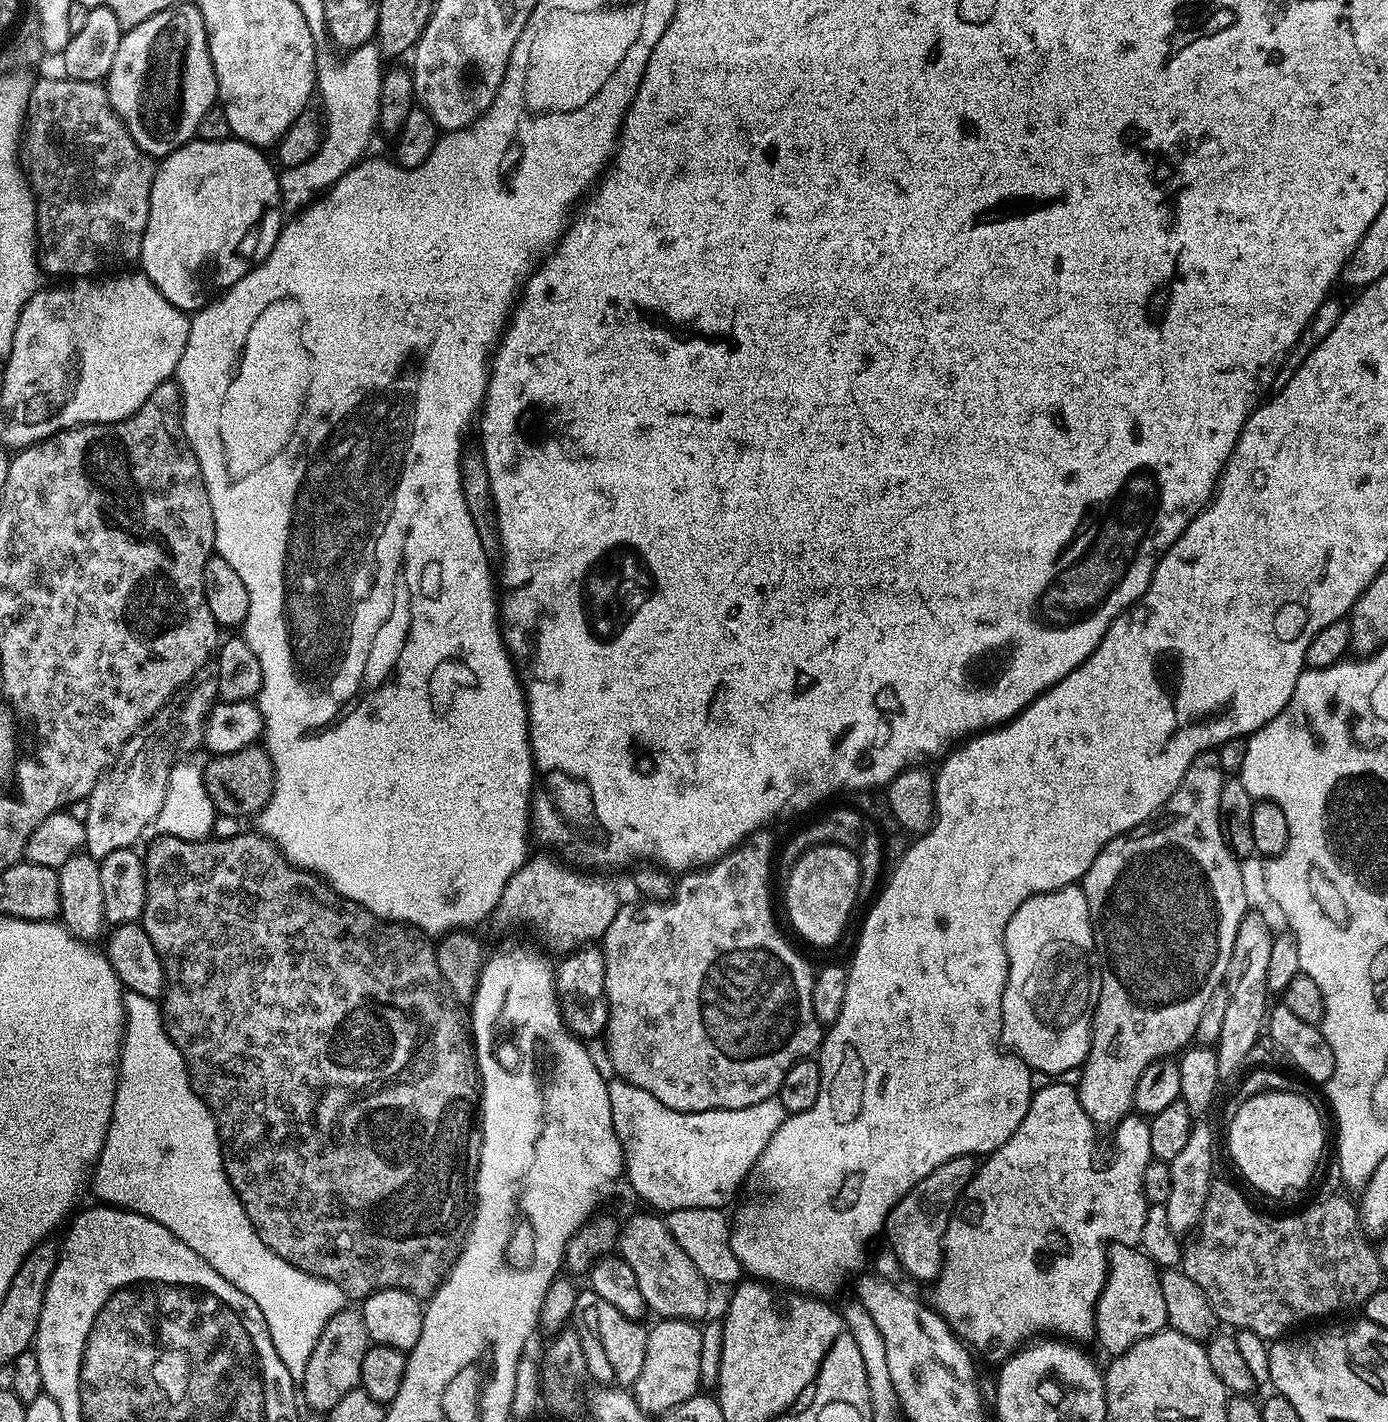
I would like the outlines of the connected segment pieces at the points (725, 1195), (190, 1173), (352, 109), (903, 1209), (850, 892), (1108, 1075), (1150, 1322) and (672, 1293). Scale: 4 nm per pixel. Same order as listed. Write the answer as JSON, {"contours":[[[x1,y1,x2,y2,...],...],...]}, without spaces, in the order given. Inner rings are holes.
{"contours":[[[619,1078,608,1080,612,1120,668,1120,668,1144,620,1144,624,1151,626,1180,649,1204,649,1209,667,1214,683,1207,727,1209,740,1187,745,1187,762,1150,782,1126,785,1117,772,1116,772,1100,763,1100,742,1110,679,1112,662,1106,654,1094],[672,1128,684,1132,684,1140,672,1144]],[[127,991,124,995,123,1006,125,1014,124,1040,120,1049,120,1070,116,1077,114,1110,100,1157,96,1159,95,1169,90,1177,90,1192,92,1188,93,1194,100,1199,97,1201,103,1202,105,1205,124,1208,127,1212,137,1212,166,1226,166,1230,170,1230,170,1234,174,1234,174,1238,186,1242,186,1246,190,1246,190,1250,194,1250,194,1254,198,1254,206,1262,210,1262,210,1266,214,1266,214,1270,218,1270,218,1274,222,1274,222,1278,226,1278,226,1282,234,1282,234,1286,238,1286,238,1290,242,1290,242,1294,246,1294,246,1298,254,1298,254,1306,258,1306,258,1310,262,1310,262,1318,266,1318,266,1326,270,1330,270,1342,274,1342,274,1350,278,1350,278,1358,282,1358,282,1366,286,1366,286,1370,290,1370,290,1378,293,1382,303,1381,306,1374,306,1362,310,1362,310,1354,314,1354,314,1346,318,1346,318,1338,322,1338,322,1330,326,1330,326,1322,330,1322,330,1318,334,1318,334,1314,338,1314,346,1307,344,1291,328,1280,320,1280,317,1276,311,1276,290,1266,290,1262,278,1258,278,1254,274,1254,274,1250,270,1250,266,1246,266,1242,262,1242,262,1238,254,1230,238,1194,233,1190,231,1182,228,1181,228,1175,224,1169,224,1156,220,1153,220,1136,216,1132,216,1119,212,1117,212,1111,200,1100,200,1095,192,1089,192,1083,188,1080,188,1068,184,1064,181,1051,174,1046,174,1042,170,1041,165,1032,161,1005,156,1000,146,998,145,995]],[[369,42,367,44,362,45,360,48,353,49,347,56,349,56,342,64,338,65,337,68,328,68,319,73,318,76,318,92,319,95,324,95,324,112,323,115,326,117,328,115,328,120,332,123,332,132,325,131,323,133,320,148,315,154,312,155,306,162,302,162,298,166,294,166,293,168,284,168,283,171,279,173,280,177,280,202,281,205,285,209,289,208,289,213,295,214,305,208,308,207,309,204,312,203,313,200,317,199,321,194,328,191,332,185,338,182,338,178,342,178,349,170,354,167,354,165,359,164,361,160,365,159,366,153,364,152,368,148,368,143,372,140,372,135,377,135,378,132,378,121,380,119,380,78,382,75,382,67,380,68,380,63,382,63,382,57,380,55,380,49,376,47,375,43]],[[959,1156,950,1158,950,1162,942,1162,922,1182,915,1184,900,1201,894,1206,894,1210,888,1216,886,1225,886,1237,892,1243,892,1248,896,1251,896,1256,900,1259,900,1264,916,1280,935,1281,936,1275,940,1273,940,1267,944,1261,944,1235,946,1226,950,1222,952,1213,956,1211,963,1195,976,1176,978,1160,975,1156]],[[819,844,817,848,806,850,796,860,796,864,787,869,788,881,784,884,784,908,788,911,788,920,792,928,804,940,817,944,820,948,828,948,840,940,848,919,852,916,852,908,857,907,856,895,860,889,860,857,853,849,843,848,837,844]],[[1216,750,1200,752,1194,758,1194,762,1190,762,1190,770,1186,770,1178,790,1174,790,1174,794,1164,804,1162,809,1163,816,1165,815,1164,821,1157,828,1133,830,1124,836,1111,840,1100,851,1098,858,1094,858,1094,862,1090,862,1090,870,1086,870,1084,875,1082,887,1086,894,1086,906,1090,910,1092,933,1096,943,1100,997,1092,1015,1092,1037,1090,1038,1088,1057,1084,1059,1078,1072,1078,1077,1080,1076,1078,1091,1082,1110,1086,1110,1086,1114,1092,1119,1093,1124,1101,1129,1108,1127,1111,1129,1133,1111,1134,1086,1138,1086,1138,1078,1142,1074,1142,1070,1146,1070,1146,1066,1150,1066,1155,1060,1175,1057,1177,1053,1187,1049,1193,1043,1198,1030,1198,1018,1202,1018,1202,1009,1206,1007,1206,1001,1210,999,1210,994,1214,994,1214,990,1218,990,1225,983,1230,966,1230,954,1234,950,1234,938,1238,934,1238,926,1242,922,1245,912,1249,911,1250,908,1248,892,1244,889,1244,876,1240,873,1241,861,1228,848,1228,844,1224,840,1224,831,1220,825,1218,798,1222,798,1222,786,1225,779,1226,775,1222,763,1219,761,1218,752]],[[1113,1244,1108,1253,1108,1277,1096,1303,1095,1339,1115,1358,1134,1342,1155,1332,1165,1331,1168,1322,1166,1302,1162,1299,1158,1266,1139,1247]],[[648,1215,652,1216,632,1216,628,1224,626,1220,620,1233,619,1255,630,1262,630,1270,634,1270,634,1275,638,1277,642,1298,646,1298,649,1309,653,1313,657,1312,657,1317,703,1321,703,1316,708,1312,709,1282,675,1241,665,1221,659,1215]]]}

